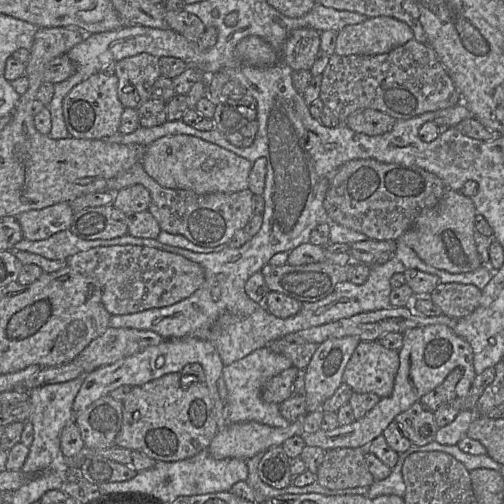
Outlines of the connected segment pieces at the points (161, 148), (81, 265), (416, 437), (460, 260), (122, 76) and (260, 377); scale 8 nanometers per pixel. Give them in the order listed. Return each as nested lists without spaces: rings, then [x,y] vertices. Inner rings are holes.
[[[168,135],[152,142],[142,158],[145,172],[161,186],[196,194],[235,193],[248,188],[252,163],[216,144],[192,135]]]
[[[149,246],[95,247],[70,256],[65,264],[94,280],[101,289],[102,303],[111,315],[131,314],[175,304],[192,295],[205,281],[205,271],[198,263]]]
[[[420,402],[398,414],[394,419],[401,433],[412,444],[422,446],[435,441],[438,426],[434,412],[424,407]]]
[[[447,190],[438,204],[416,218],[400,237],[429,266],[449,273],[467,273],[483,266],[474,241],[477,212],[471,197]]]
[[[148,53],[126,57],[115,64],[118,82],[118,97],[125,108],[139,108],[151,97],[152,87],[161,76],[159,58]]]
[[[263,347],[254,350],[247,356],[224,366],[222,378],[227,389],[224,401],[225,423],[255,421],[271,427],[287,427],[291,422],[285,419],[279,410],[279,404],[265,402],[261,398],[261,388],[271,377],[293,366],[286,356]]]

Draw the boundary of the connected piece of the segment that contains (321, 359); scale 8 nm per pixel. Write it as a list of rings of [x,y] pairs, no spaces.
[[[358,337],[328,339],[318,345],[305,368],[306,412],[320,409],[343,383],[343,372],[361,342]]]

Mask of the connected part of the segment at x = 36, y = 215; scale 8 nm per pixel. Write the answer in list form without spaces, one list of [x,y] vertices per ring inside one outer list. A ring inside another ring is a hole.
[[[60,202],[46,208],[23,212],[17,216],[23,237],[27,240],[44,240],[53,234],[69,229],[74,216],[69,202]]]

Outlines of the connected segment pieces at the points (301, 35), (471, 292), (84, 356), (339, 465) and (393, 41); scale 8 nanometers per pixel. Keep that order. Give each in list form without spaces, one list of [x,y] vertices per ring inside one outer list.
[[[312,28],[293,30],[280,50],[280,60],[293,71],[310,70],[320,51],[321,32]]]
[[[441,283],[429,294],[429,299],[439,307],[443,315],[451,318],[463,318],[470,315],[480,303],[482,290],[473,284]]]
[[[109,326],[102,335],[92,340],[72,362],[83,368],[85,373],[90,373],[100,367],[142,352],[150,346],[159,345],[164,340],[162,336],[151,330]]]
[[[363,448],[326,450],[316,474],[318,483],[329,489],[369,487],[375,478],[367,468],[364,455]]]
[[[388,16],[368,18],[362,23],[345,26],[338,32],[335,54],[384,54],[412,39],[413,31],[405,22]]]

